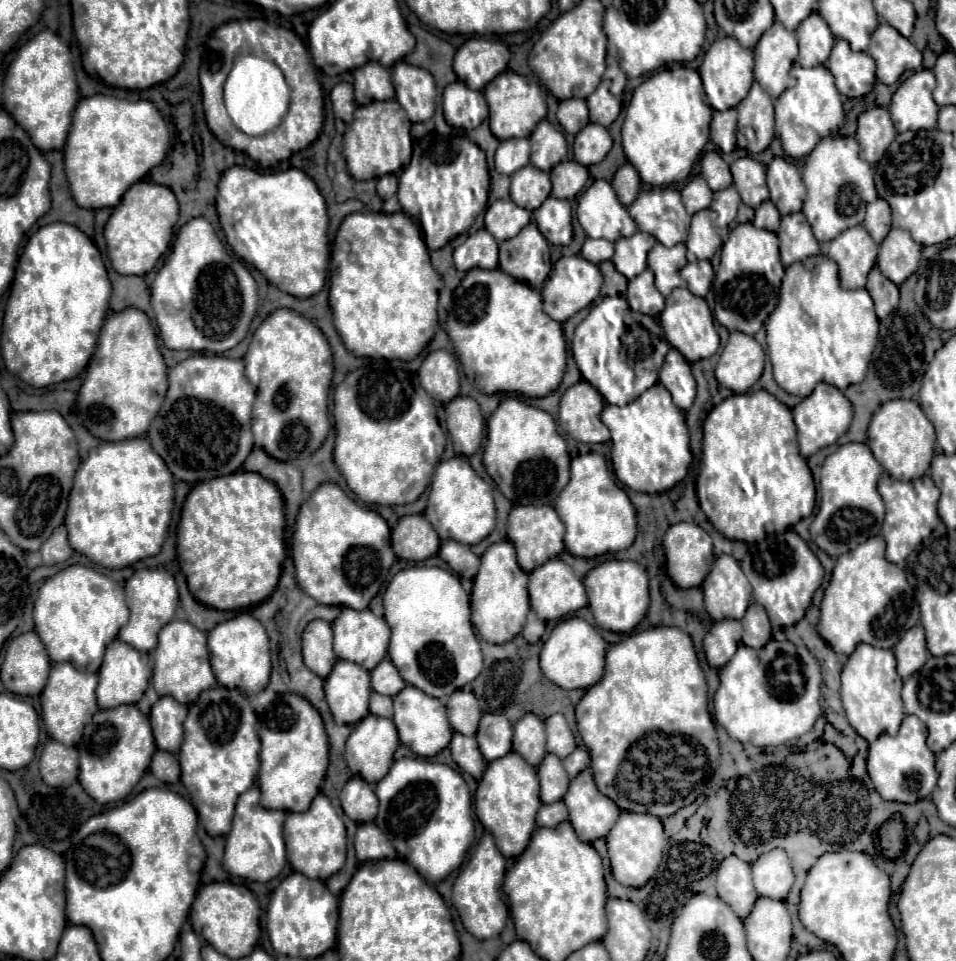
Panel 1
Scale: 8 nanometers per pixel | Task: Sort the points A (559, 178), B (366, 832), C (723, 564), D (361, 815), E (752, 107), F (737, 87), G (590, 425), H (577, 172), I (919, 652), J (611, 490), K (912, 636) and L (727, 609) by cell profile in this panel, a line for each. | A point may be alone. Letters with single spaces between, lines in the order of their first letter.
A H
B
C L
D
E
F
G
I K
J

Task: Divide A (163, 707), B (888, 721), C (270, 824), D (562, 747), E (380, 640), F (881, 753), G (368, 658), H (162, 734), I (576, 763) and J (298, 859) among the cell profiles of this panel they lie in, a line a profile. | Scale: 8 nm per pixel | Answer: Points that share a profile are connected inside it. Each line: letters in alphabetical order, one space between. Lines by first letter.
A H
B
C
D
E G
F
I
J

